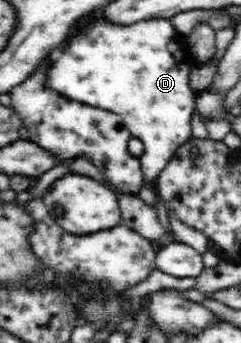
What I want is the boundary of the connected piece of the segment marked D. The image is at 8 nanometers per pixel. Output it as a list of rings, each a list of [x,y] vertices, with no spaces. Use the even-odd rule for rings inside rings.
[[[170,18],[138,21],[126,27],[113,26],[103,19],[89,19],[89,23],[79,27],[77,35],[70,37],[54,54],[51,65],[44,71],[44,87],[68,100],[117,113],[132,137],[143,142],[144,150],[139,157],[142,173],[145,179],[155,181],[175,150],[193,137],[191,120],[195,113],[197,93],[188,84],[188,63],[192,55],[186,49],[185,38],[171,25]]]

